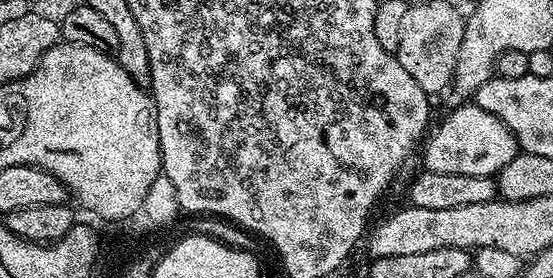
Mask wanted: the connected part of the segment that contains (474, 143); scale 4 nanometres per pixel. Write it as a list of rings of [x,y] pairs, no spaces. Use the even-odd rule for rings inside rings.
[[[475,103],[457,105],[460,106],[436,130],[433,128],[427,134],[422,145],[423,168],[446,171],[450,175],[486,175],[495,178],[500,169],[518,154],[515,137],[503,122]]]

